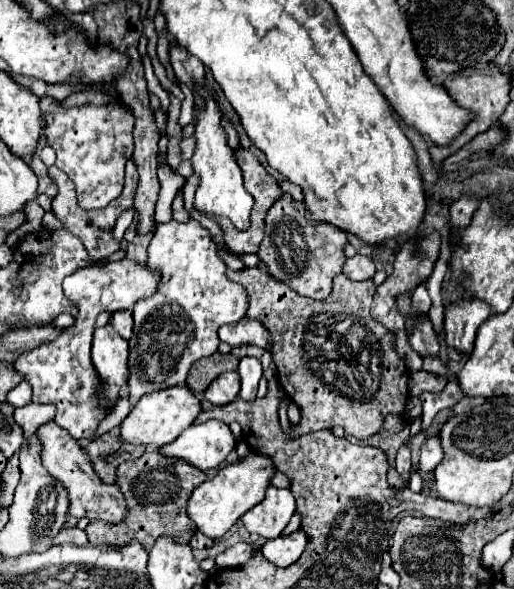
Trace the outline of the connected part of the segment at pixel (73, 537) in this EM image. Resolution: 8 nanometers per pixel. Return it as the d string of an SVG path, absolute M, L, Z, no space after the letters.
M70 527L70 529L62 529L60 535L54 539L54 545L56 543L76 543L76 545L86 545L88 543L88 537L82 529L78 527Z

